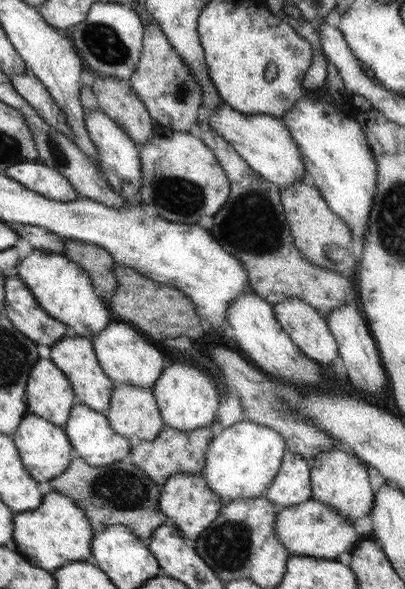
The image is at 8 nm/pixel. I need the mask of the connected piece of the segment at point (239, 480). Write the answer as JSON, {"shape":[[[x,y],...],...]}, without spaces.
{"shape":[[[249,420],[236,422],[213,438],[206,452],[206,464],[201,475],[220,498],[222,506],[233,500],[259,498],[274,482],[285,451],[286,440],[275,429]]]}

